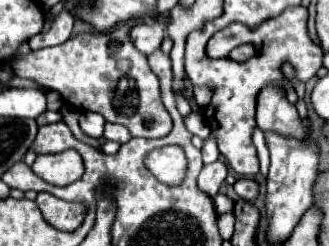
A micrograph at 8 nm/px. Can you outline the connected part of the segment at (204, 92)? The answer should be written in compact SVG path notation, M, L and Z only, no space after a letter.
M198 85L194 86L193 94L199 106L207 106L207 104L211 102L211 96L213 96L213 90L210 86Z

